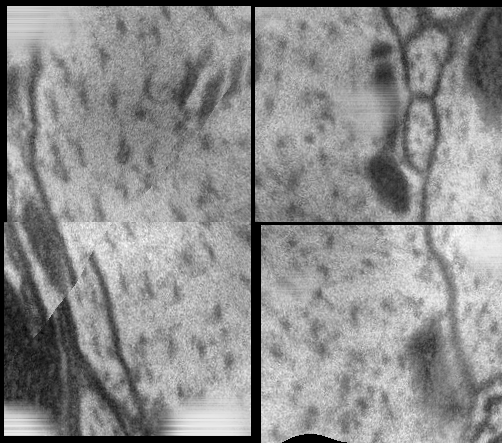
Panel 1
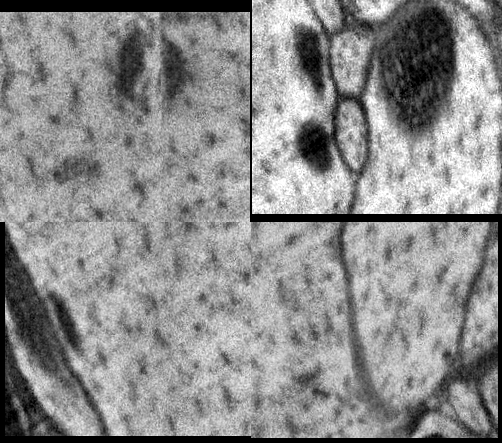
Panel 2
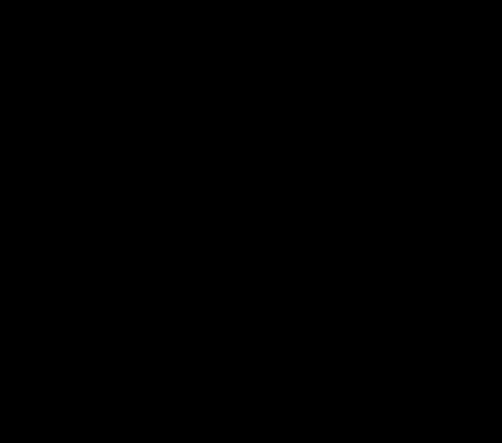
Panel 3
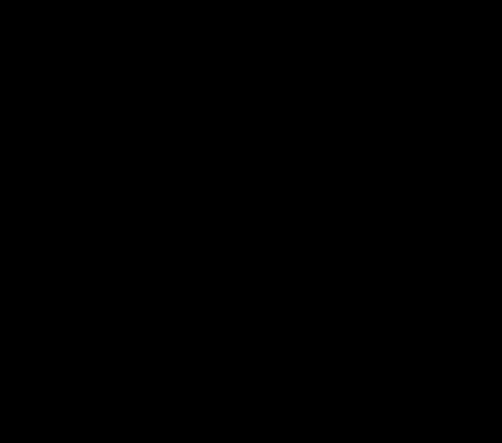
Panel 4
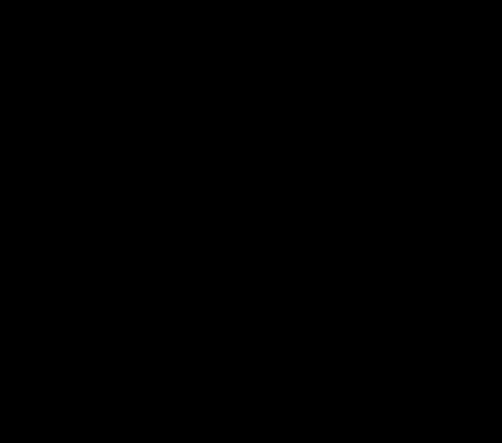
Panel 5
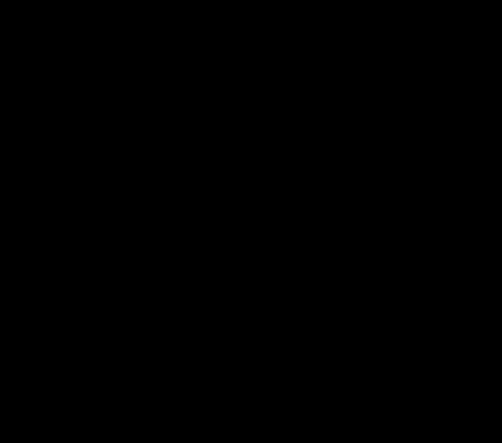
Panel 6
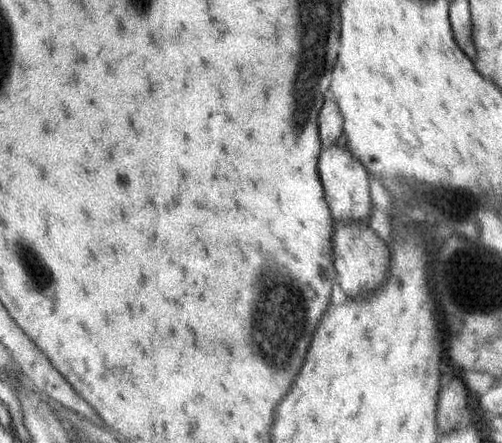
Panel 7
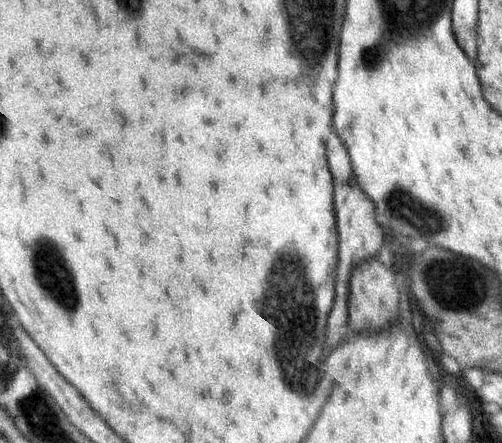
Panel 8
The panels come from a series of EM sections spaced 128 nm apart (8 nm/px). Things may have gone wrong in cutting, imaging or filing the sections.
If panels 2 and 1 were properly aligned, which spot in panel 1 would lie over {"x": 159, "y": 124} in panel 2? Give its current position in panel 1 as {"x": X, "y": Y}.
{"x": 236, "y": 105}

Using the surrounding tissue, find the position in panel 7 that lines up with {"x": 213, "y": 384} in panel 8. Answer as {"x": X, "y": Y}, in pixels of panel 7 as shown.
{"x": 177, "y": 344}

